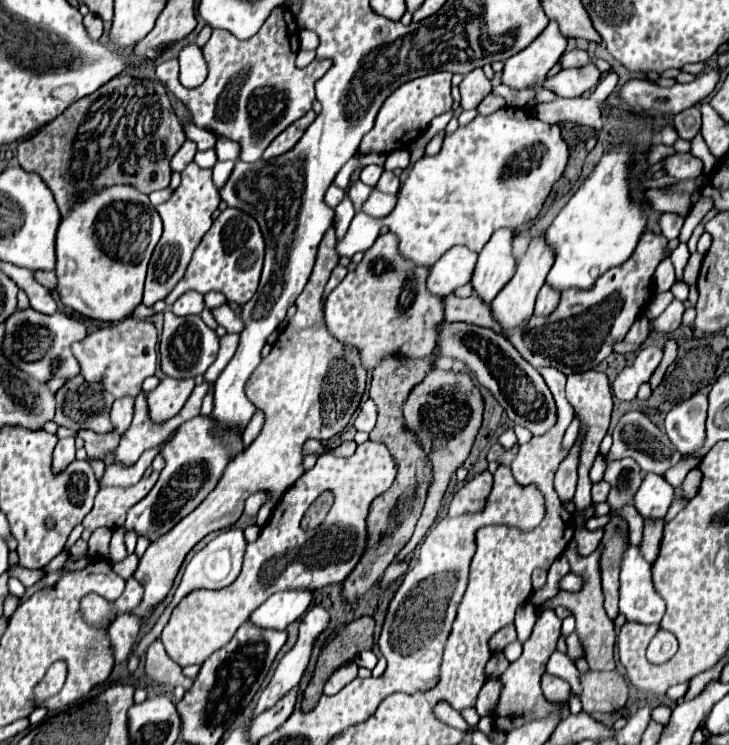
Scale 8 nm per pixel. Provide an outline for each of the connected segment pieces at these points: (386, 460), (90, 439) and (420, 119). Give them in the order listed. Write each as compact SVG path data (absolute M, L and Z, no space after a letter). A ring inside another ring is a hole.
M371 440L359 444L349 458L337 458L333 454L319 456L317 464L283 494L259 538L253 544L247 544L243 570L237 580L219 590L193 590L173 608L171 618L163 628L167 654L179 666L203 664L233 638L249 614L271 594L281 590L317 590L343 582L365 550L365 518L369 504L393 484L395 474L397 466L389 450ZM329 486L339 486L339 494L335 496L335 504L325 522L315 530L301 530L299 522L303 514Z
M79 430L77 436L85 440L85 450L89 458L103 458L109 450L117 448L117 432L107 432L107 434L97 434L91 430Z
M433 72L427 76L415 78L413 82L405 82L381 106L373 130L367 132L359 144L357 156L389 154L393 150L405 148L409 140L415 140L417 136L425 132L425 128L435 116L449 112L451 104L453 104L453 98L451 98L451 74L449 72Z

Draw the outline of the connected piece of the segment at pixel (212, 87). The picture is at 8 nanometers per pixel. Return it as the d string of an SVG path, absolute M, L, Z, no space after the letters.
M275 8L261 30L251 36L249 40L239 40L235 38L229 30L213 30L209 42L203 46L203 56L207 60L207 80L197 86L197 88L185 88L179 82L179 62L177 60L167 60L157 64L157 78L171 90L189 110L193 122L197 126L209 126L215 134L225 136L229 140L235 140L241 144L240 160L245 162L255 162L262 158L263 150L269 146L269 142L285 130L285 126L293 124L301 114L305 114L313 100L315 100L315 82L329 70L331 62L329 60L315 60L307 68L297 68L295 66L295 56L297 56L297 24L293 14L287 8Z

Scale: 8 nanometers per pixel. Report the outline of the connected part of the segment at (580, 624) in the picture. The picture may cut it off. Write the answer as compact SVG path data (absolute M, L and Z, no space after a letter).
M571 540L571 544L565 548L565 556L569 560L571 572L579 574L583 578L583 588L579 592L567 592L565 590L565 598L557 598L553 596L551 600L535 606L535 612L543 612L545 608L557 608L557 606L565 606L571 610L571 614L577 618L577 634L587 658L587 664L591 670L613 670L615 668L615 660L613 660L613 648L615 648L615 630L613 630L613 622L607 616L605 608L603 608L603 592L601 592L601 572L599 572L599 548L589 554L589 556L581 556L577 552L577 542Z

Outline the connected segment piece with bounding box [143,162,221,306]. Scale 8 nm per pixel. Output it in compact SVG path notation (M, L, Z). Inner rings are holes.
M191 162L181 172L181 184L173 192L173 196L167 202L157 206L157 212L163 220L163 236L153 250L153 258L149 260L145 294L143 294L145 306L153 306L157 300L163 300L173 290L173 286L183 278L195 248L199 246L203 234L211 228L211 222L213 222L211 216L217 210L219 202L221 202L221 196L211 180L211 170L203 170L195 162Z

